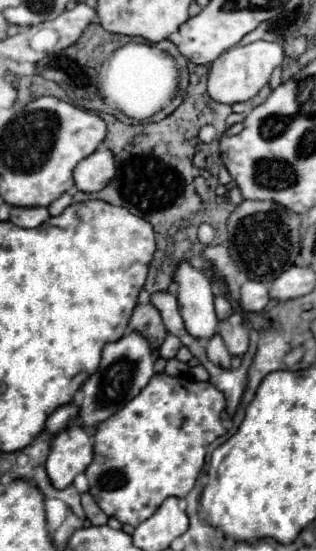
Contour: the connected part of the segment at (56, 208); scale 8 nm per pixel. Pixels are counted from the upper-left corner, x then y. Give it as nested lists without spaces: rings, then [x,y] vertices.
[[[64,193],[64,195],[60,195],[54,203],[50,203],[48,211],[50,211],[50,215],[60,215],[70,203],[72,203],[72,195],[70,195],[70,193]]]

